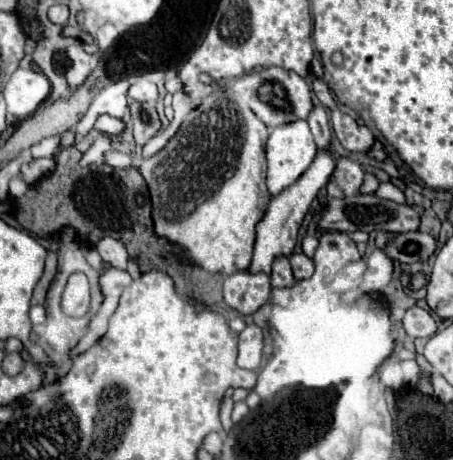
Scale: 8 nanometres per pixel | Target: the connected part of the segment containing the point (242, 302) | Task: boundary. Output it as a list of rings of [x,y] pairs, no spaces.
[[[249,270],[235,272],[223,282],[223,298],[225,304],[241,314],[253,314],[257,308],[269,300],[271,284],[265,272],[251,274]]]

